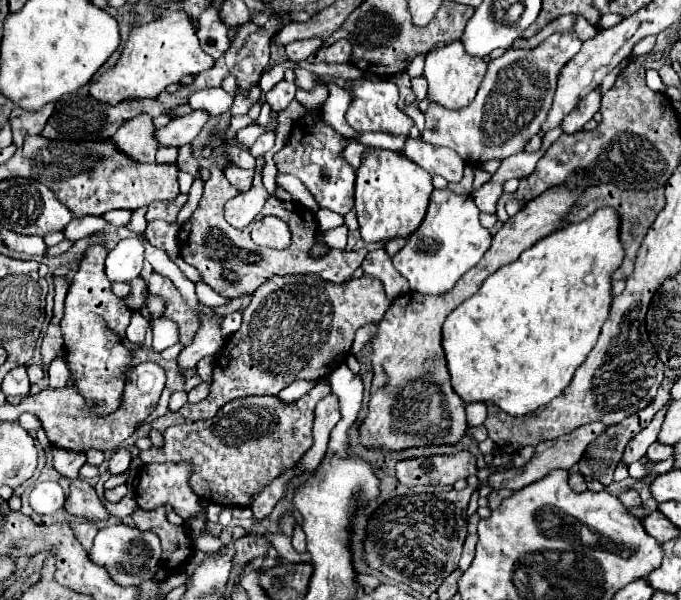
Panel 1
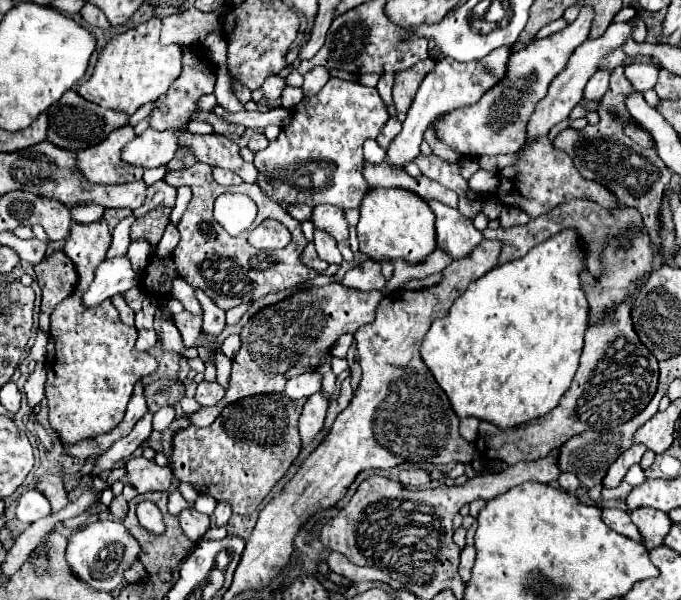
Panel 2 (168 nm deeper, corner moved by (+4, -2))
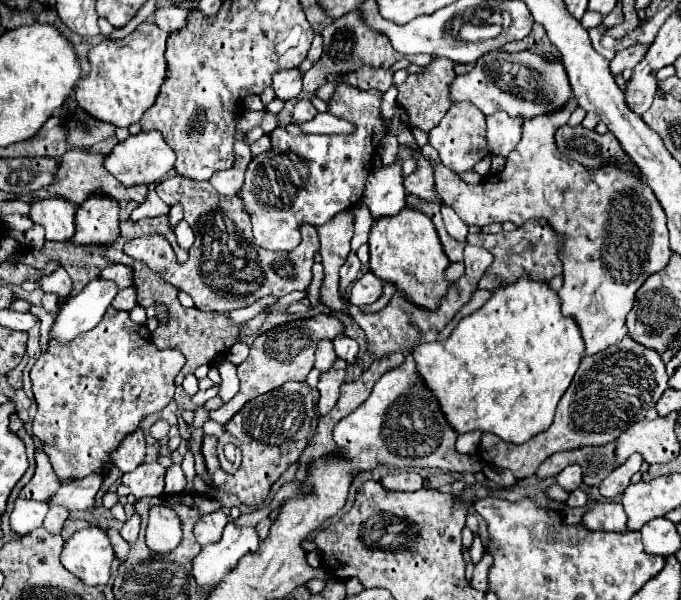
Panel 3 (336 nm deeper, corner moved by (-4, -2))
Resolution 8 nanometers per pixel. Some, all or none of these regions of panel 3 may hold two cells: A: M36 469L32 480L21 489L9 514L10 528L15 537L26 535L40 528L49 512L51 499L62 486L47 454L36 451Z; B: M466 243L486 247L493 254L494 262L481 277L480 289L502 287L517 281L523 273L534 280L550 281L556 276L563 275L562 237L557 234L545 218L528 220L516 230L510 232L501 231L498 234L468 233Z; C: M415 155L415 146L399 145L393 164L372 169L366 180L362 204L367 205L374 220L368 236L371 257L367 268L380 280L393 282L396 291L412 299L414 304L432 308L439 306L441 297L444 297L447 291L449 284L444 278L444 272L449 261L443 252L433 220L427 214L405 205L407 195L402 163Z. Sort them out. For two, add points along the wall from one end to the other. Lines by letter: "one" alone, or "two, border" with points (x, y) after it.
A: two, border (19, 498), (33, 499), (47, 502)
B: one
C: two, border (405, 207), (393, 215), (383, 215), (373, 219)

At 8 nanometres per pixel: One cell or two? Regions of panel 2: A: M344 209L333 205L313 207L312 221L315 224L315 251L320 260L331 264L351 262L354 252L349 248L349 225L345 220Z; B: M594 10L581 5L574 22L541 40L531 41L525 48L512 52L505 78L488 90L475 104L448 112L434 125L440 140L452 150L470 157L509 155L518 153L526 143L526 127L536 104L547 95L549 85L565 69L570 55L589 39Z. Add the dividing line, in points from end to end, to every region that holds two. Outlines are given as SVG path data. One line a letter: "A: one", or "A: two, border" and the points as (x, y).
A: two, border (315, 228), (326, 231), (336, 241), (337, 249), (343, 259)
B: one

